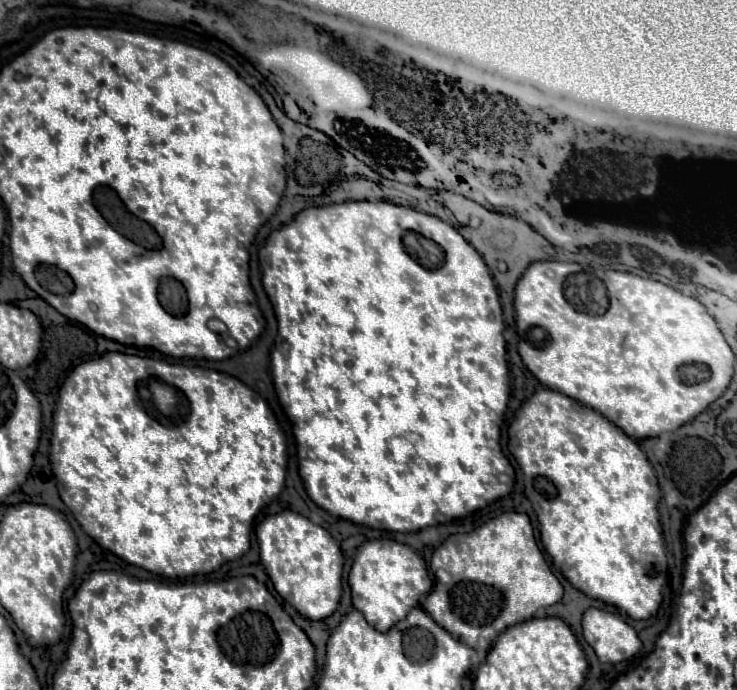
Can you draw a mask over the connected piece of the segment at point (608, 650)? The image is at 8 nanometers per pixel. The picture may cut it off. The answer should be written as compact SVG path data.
M588 608L584 612L582 626L584 640L594 648L600 662L618 664L622 660L630 660L642 648L634 628L628 626L618 614Z

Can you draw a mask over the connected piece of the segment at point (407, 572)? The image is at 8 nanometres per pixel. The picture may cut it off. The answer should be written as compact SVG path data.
M370 540L358 548L354 564L348 574L352 588L352 604L366 616L366 622L378 632L388 632L390 626L400 622L414 606L420 596L428 594L432 580L428 576L424 560L406 544L396 540Z

